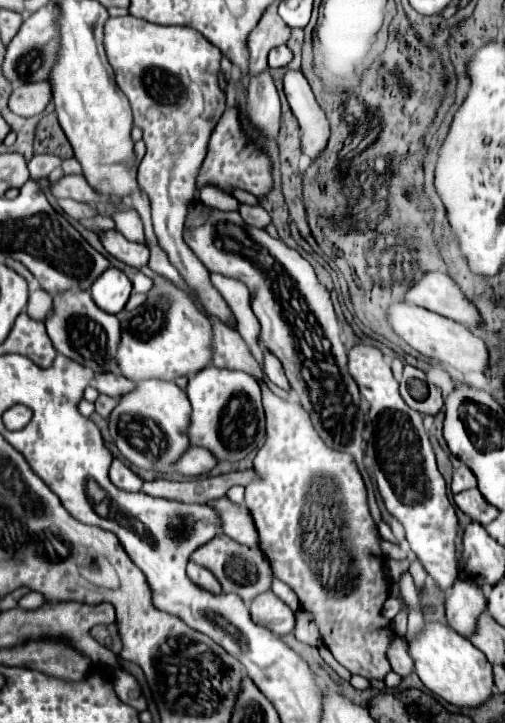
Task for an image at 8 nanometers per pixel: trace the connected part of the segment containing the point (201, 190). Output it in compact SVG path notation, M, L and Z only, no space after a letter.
M212 183L198 187L198 199L204 199L206 205L222 209L222 211L236 211L240 205L232 195L228 195L226 191L222 191L220 187L216 187Z

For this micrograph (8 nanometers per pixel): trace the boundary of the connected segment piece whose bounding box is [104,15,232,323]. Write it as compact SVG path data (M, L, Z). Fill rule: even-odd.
M132 15L108 17L104 49L116 73L116 83L130 101L134 125L144 133L146 155L138 167L138 185L150 197L158 243L186 283L198 293L202 307L226 323L232 311L212 287L208 269L190 253L182 239L188 205L196 197L196 175L206 157L206 143L226 109L218 87L222 53L192 27L164 27Z

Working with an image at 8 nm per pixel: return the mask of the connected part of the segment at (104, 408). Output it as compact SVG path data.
M100 395L100 397L94 401L94 405L96 405L96 413L106 419L106 417L110 415L110 411L116 407L116 399L114 399L114 397L108 397L108 395Z

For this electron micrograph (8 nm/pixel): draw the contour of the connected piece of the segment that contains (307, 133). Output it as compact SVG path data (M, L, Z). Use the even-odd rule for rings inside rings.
M286 71L284 95L290 103L294 117L302 127L302 153L314 159L326 147L330 127L302 71Z

